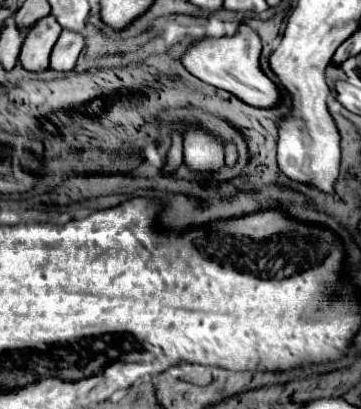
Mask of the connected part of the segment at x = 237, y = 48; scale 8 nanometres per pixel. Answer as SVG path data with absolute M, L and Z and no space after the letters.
M246 24L240 26L240 30L234 36L224 36L224 38L204 38L200 42L196 42L184 56L182 56L182 64L186 66L186 70L190 74L194 74L196 78L200 78L202 82L208 82L212 86L224 88L228 92L232 92L234 96L238 96L244 104L250 104L254 108L276 108L282 100L282 90L280 86L262 70L260 64L260 56L262 56L262 40L258 38L258 34L248 28Z

